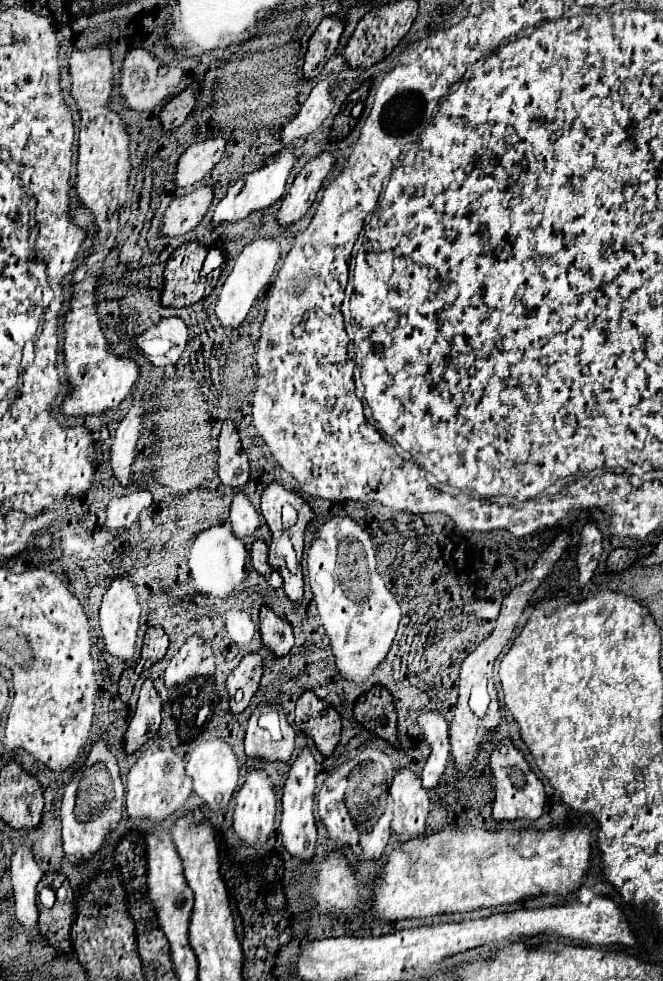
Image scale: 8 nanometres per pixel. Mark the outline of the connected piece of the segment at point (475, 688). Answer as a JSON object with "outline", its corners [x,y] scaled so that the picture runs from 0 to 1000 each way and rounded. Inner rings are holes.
{"outline":[[[848,542],[840,546],[814,567],[814,571],[808,573],[808,577],[802,579],[802,583],[796,585],[796,589],[778,597],[757,614],[757,622],[754,628],[748,632],[745,644],[718,659],[715,665],[706,667],[706,671],[697,675],[694,681],[694,709],[688,716],[688,724],[685,724],[685,732],[679,736],[679,758],[682,758],[682,767],[679,767],[679,777],[688,781],[688,785],[694,787],[697,781],[706,781],[709,777],[715,777],[715,773],[721,771],[727,756],[739,754],[736,750],[745,750],[745,746],[754,740],[754,722],[751,722],[751,712],[748,712],[748,701],[745,701],[745,693],[742,693],[742,685],[745,685],[745,677],[751,673],[751,669],[760,665],[760,661],[766,659],[766,652],[775,646],[778,634],[787,626],[787,622],[793,620],[793,616],[799,614],[805,601],[814,597],[814,593],[824,589],[824,585],[830,583],[830,579],[836,577],[840,571],[846,568],[848,564],[860,552],[857,542]]]}

